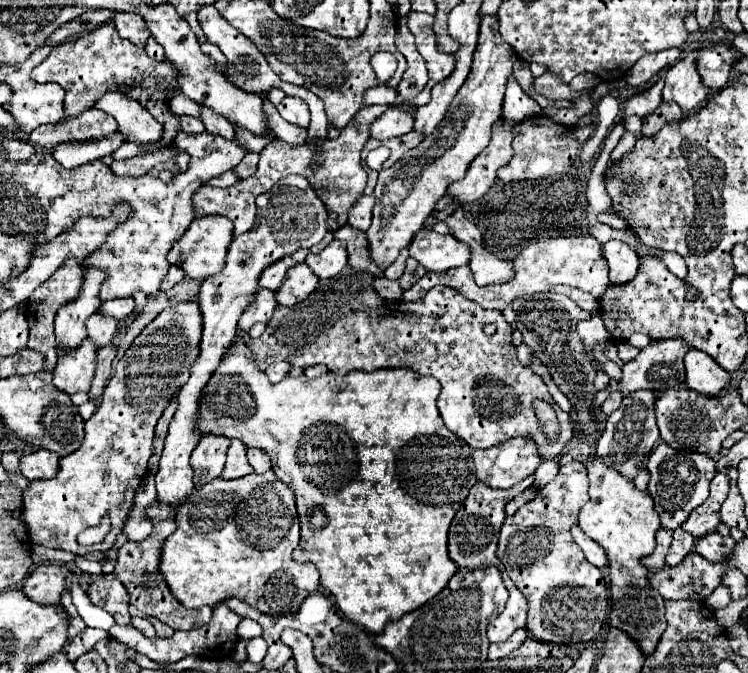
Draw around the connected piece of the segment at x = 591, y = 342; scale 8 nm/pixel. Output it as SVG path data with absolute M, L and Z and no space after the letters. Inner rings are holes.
M594 316L590 320L584 320L578 324L578 334L580 338L584 340L584 348L586 348L586 354L592 356L592 346L600 344L600 342L606 342L610 336L602 324L602 318L600 316Z

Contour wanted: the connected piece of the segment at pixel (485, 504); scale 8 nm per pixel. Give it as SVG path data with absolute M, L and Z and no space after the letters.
M528 476L526 480L522 480L520 484L508 488L508 490L496 490L496 488L490 488L482 482L476 482L470 488L470 494L468 494L466 502L460 506L460 510L456 512L456 516L452 520L452 526L450 526L450 534L448 534L448 556L458 568L476 570L476 568L496 566L500 562L496 558L496 546L498 546L500 526L506 518L504 508L522 490L532 486L532 482L534 482L534 476Z

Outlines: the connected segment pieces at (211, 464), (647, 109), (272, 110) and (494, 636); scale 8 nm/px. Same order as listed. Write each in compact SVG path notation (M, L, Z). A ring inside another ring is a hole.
M204 436L198 446L192 452L190 464L194 468L194 482L196 484L206 484L214 478L220 476L224 462L226 462L226 450L230 446L230 438L224 436ZM204 472L208 472L204 476Z
M660 78L650 90L646 90L642 94L636 94L630 100L626 100L624 102L624 116L636 114L636 116L644 118L644 116L652 114L660 106L660 102L662 102L662 96L660 96L662 86L664 86L664 80Z
M264 92L262 98L264 98L264 114L268 114L268 122L272 122L272 132L274 132L280 140L290 142L290 144L306 142L306 128L288 124L288 122L278 114L276 106L268 100L268 92Z
M506 572L502 574L502 578L510 592L510 598L508 598L503 613L496 620L492 620L486 628L490 642L504 642L514 630L526 626L526 612L528 612L526 598L522 598L522 592L514 586L514 582L508 578Z

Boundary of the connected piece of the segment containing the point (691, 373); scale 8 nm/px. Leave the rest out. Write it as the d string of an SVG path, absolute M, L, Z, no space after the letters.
M692 348L686 354L684 364L686 364L686 384L700 394L716 396L724 386L730 384L730 374L700 350Z

